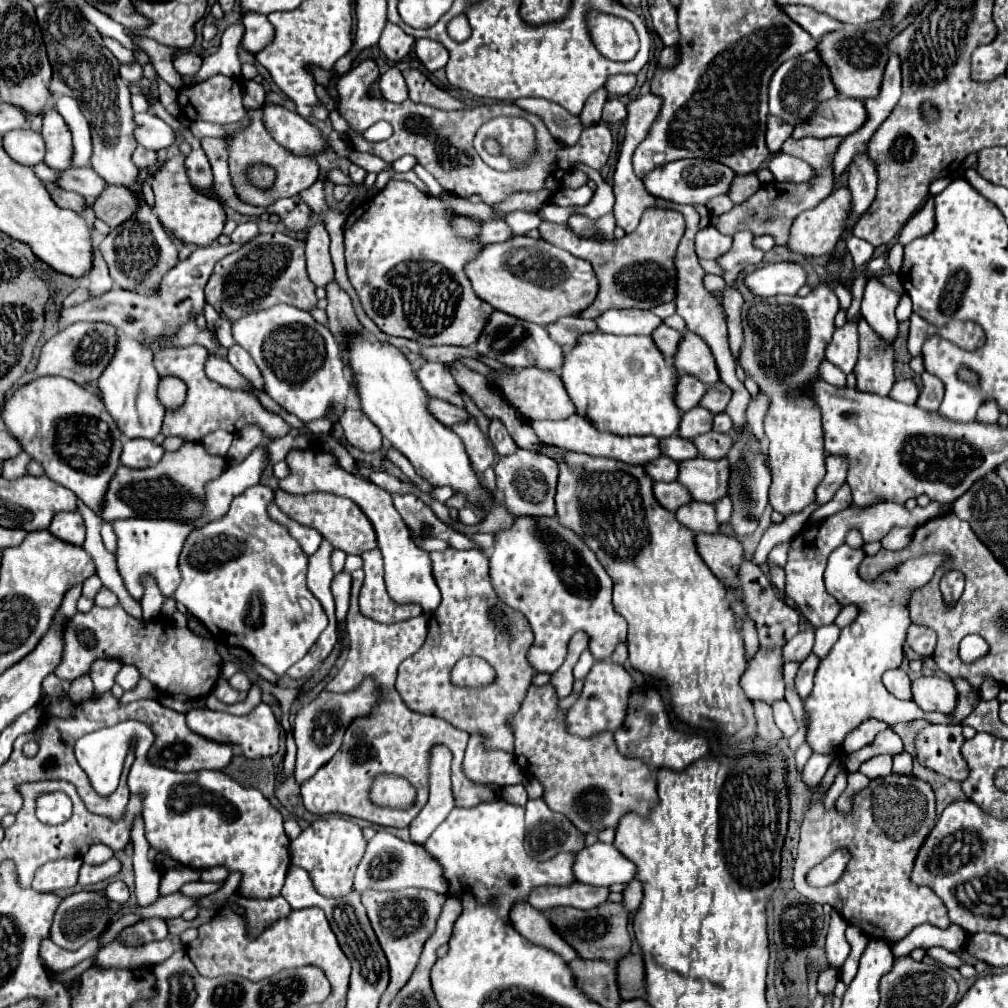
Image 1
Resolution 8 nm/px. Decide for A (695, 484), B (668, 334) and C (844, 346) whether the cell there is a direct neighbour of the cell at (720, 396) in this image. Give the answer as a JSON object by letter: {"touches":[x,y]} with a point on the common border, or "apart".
{"A":"apart","B":"apart","C":"apart"}

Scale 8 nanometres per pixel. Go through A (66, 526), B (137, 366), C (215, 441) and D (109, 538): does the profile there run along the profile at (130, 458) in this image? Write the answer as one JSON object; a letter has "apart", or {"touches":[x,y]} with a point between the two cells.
{"A":"apart","B":{"touches":[139,437]},"C":"apart","D":"apart"}

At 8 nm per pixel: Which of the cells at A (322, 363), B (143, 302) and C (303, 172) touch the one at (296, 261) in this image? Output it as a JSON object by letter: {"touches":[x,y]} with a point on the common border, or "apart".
{"A":{"touches":[271,306]},"B":{"touches":[209,277]},"C":"apart"}

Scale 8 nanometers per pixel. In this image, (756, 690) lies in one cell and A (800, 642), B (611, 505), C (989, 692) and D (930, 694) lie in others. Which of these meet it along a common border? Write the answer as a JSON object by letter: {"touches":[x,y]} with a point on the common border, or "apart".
{"A":{"touches":[782,655]},"B":{"touches":[741,685]},"C":"apart","D":"apart"}

